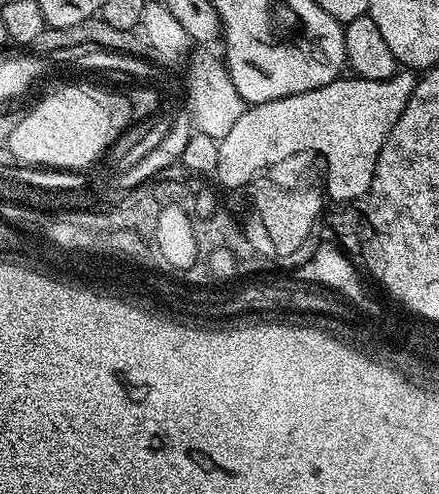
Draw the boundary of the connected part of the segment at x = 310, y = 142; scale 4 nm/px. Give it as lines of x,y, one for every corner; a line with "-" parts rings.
412,70
397,71
389,80
367,80
355,74
318,86
318,90
306,90
302,94
290,94
290,98
278,98
274,102
262,102
245,107
240,118
230,129
230,134
219,139
218,166
215,179
220,179
221,189
248,180
248,172
280,160
280,152
288,148
324,148
328,142
344,142
344,148
356,148
362,162
378,162
382,142
394,130
394,122
406,108
406,102
414,90
418,76

